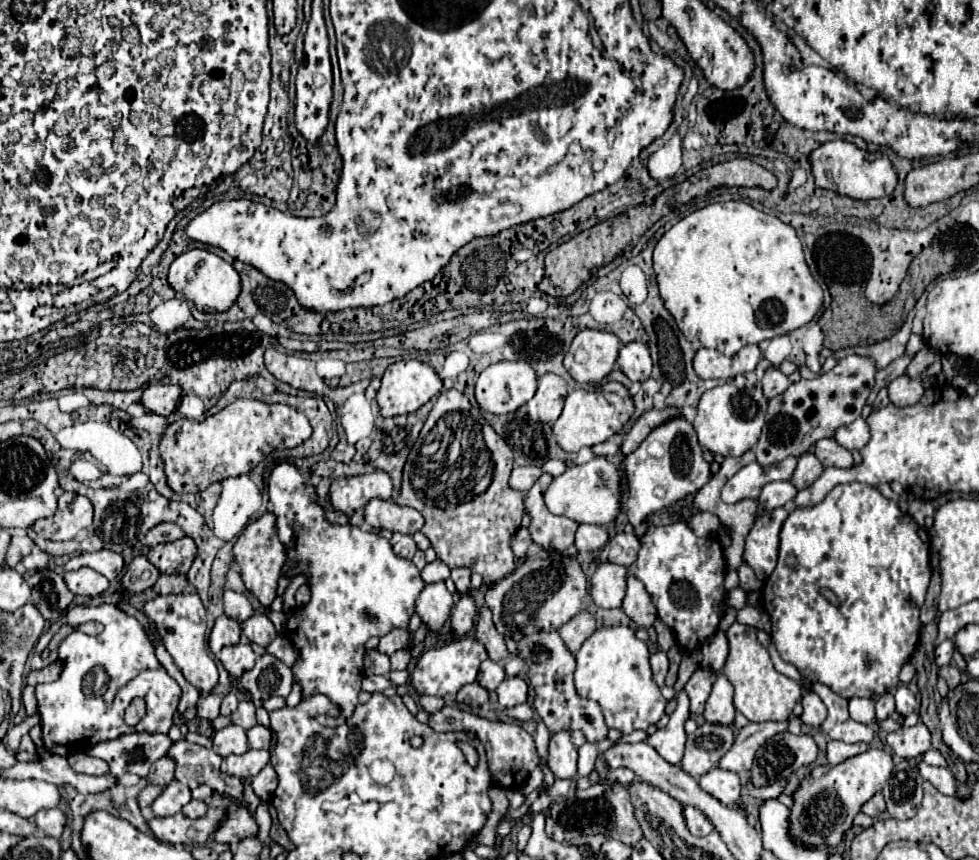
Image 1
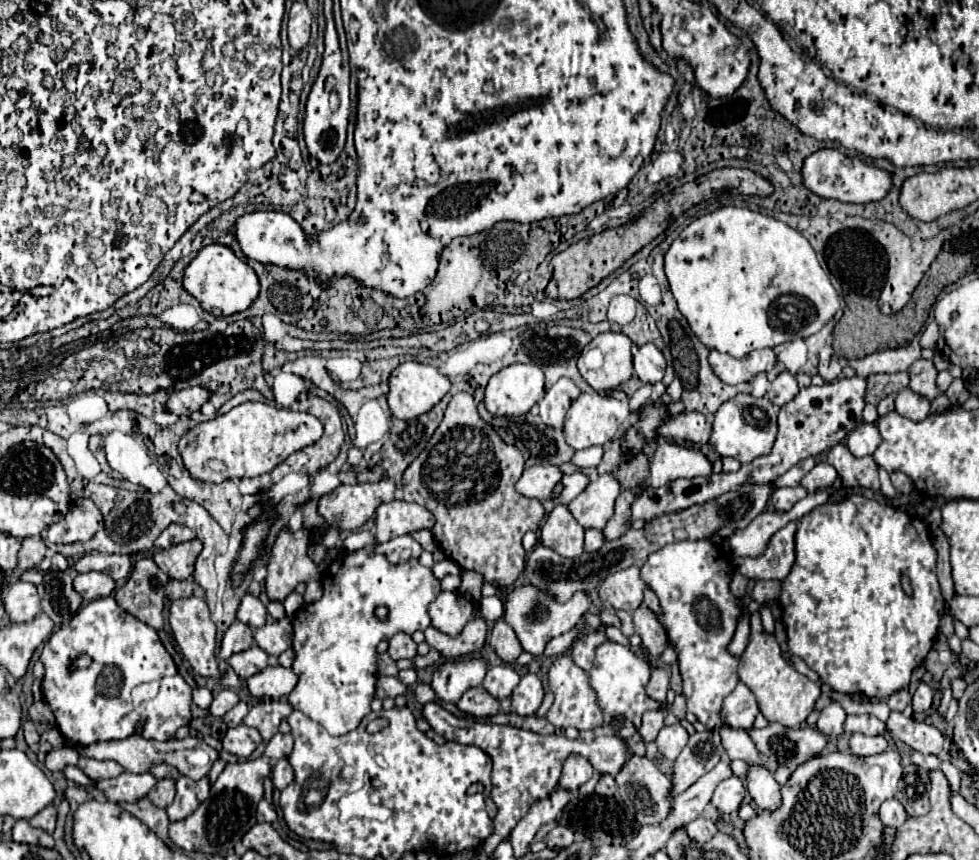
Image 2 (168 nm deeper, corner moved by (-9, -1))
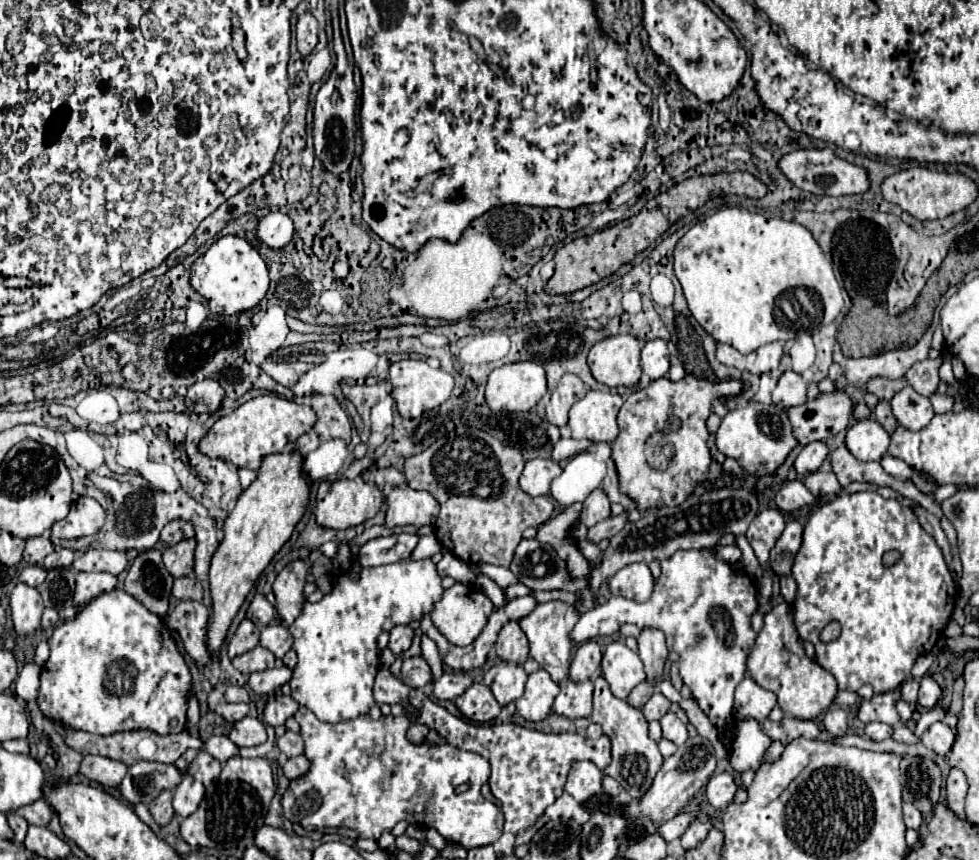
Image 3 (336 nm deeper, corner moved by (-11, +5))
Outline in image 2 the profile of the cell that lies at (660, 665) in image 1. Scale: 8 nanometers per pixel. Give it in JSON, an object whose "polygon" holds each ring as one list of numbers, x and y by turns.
{"polygon":[[653,668,651,672,651,680,647,684,647,692,649,696,653,696,655,700,665,700,665,694,669,690,669,670,667,668]]}

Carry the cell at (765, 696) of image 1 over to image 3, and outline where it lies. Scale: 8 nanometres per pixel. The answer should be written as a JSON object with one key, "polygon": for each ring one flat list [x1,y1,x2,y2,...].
{"polygon":[[787,602,775,604,773,610,765,614,765,626,761,628,755,640,755,648,749,654,747,670,761,688,777,694,779,706,785,714,801,720,817,718,833,704,837,696,837,680,833,678,833,674,805,654,803,642,793,624,791,604]]}

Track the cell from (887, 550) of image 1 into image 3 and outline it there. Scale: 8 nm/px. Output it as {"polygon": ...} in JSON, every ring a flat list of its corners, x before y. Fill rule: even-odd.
{"polygon":[[875,492,837,496,811,514,793,564,793,578,799,586,793,602,799,636,815,646,815,660,837,678,839,690,851,692,869,684,875,694,883,694,909,680,913,662,919,656,929,654,941,638,957,598,957,584,941,548,935,544,933,536,921,528,913,510,899,504,895,498,883,498],[889,550,901,554,893,566,883,564,883,554],[833,620,841,622,841,636,823,644,819,634]]}

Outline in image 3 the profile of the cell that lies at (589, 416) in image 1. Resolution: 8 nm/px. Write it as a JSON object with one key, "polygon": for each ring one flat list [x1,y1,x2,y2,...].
{"polygon":[[589,390,583,400,577,400,569,410,569,428,573,438,587,438,591,442,611,442,619,434,617,426,617,412,623,404,623,398,613,392,599,392]]}

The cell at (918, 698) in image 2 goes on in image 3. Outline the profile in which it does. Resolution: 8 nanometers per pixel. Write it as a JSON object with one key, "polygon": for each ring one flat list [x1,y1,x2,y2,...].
{"polygon":[[925,676,921,680,921,690,919,690,919,700,917,702,925,708,933,708,933,706,937,706,941,696,943,696,941,686,931,676]]}

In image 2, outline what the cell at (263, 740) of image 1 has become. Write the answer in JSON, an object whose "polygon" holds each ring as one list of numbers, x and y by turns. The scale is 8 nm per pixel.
{"polygon":[[277,732,265,746,265,756,271,760,271,762,277,762,281,758,287,758,289,752,293,748,293,738,291,734,281,734]]}

